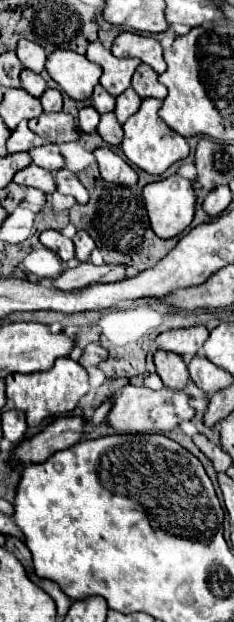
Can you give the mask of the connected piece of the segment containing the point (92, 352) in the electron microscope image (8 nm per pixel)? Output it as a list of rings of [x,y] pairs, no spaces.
[[[87,345],[85,349],[83,349],[83,357],[79,359],[79,363],[87,369],[87,367],[93,367],[93,365],[99,365],[101,361],[105,361],[107,359],[107,349],[103,349],[101,345]]]

